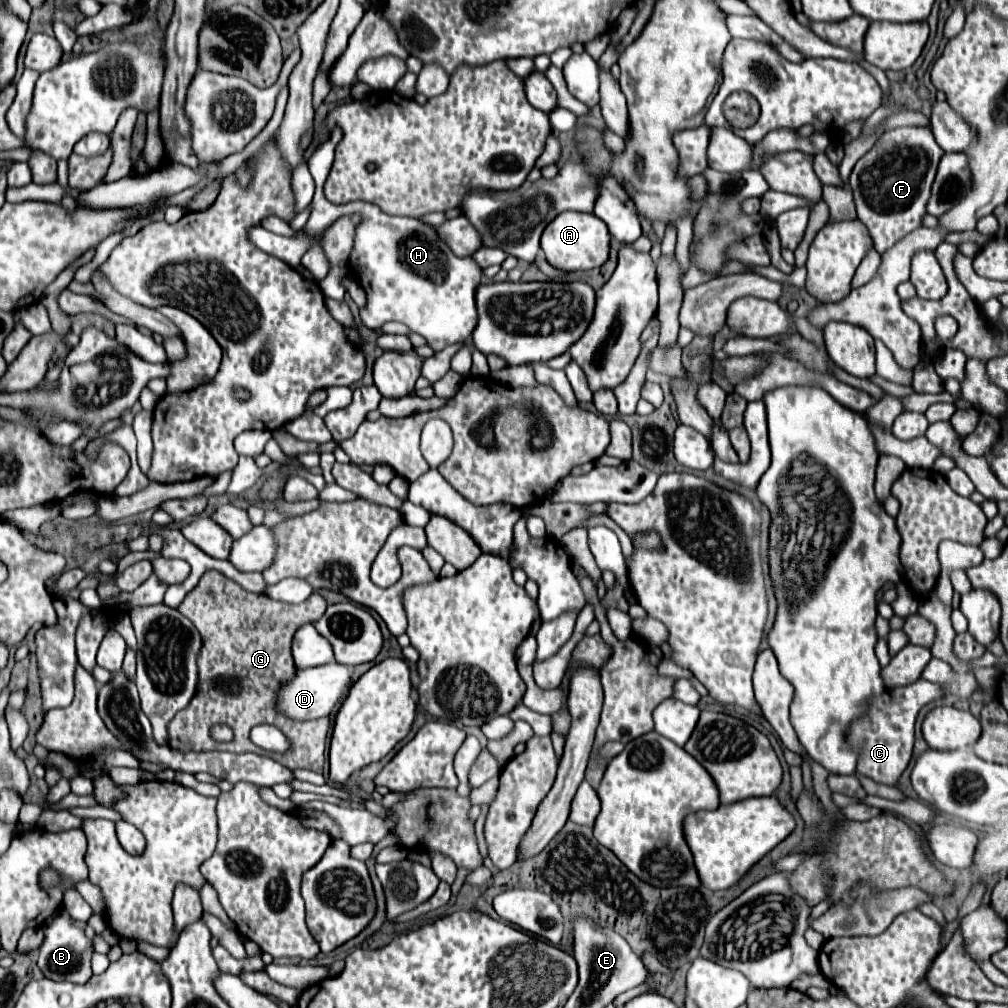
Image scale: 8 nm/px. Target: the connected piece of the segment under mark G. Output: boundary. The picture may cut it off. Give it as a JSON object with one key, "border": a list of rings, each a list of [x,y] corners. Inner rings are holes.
{"border":[[[206,572],[198,586],[182,600],[178,610],[200,630],[202,650],[198,656],[198,690],[186,710],[180,710],[168,726],[168,744],[182,752],[254,752],[274,758],[282,766],[296,770],[306,768],[322,772],[324,750],[330,730],[330,718],[312,722],[292,722],[276,712],[276,690],[284,680],[296,672],[290,644],[298,626],[316,622],[326,612],[326,600],[312,594],[302,604],[286,604],[268,598],[266,594],[252,594],[242,590],[232,580],[218,572]],[[218,722],[234,730],[234,740],[220,744],[210,738],[210,728]],[[258,724],[272,724],[288,738],[290,748],[282,754],[268,752],[250,742],[250,730]]]}

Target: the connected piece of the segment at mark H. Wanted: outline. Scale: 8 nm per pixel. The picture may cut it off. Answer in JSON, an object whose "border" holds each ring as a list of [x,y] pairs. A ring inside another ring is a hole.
{"border":[[[326,140],[310,158],[310,174],[316,182],[316,192],[306,230],[310,234],[320,234],[344,214],[362,214],[362,224],[356,230],[356,242],[350,256],[350,268],[358,272],[360,286],[368,296],[368,306],[360,310],[364,326],[378,330],[384,322],[402,322],[412,332],[420,334],[434,352],[466,340],[478,322],[474,302],[478,282],[482,282],[482,270],[478,264],[470,256],[454,256],[436,230],[418,218],[390,216],[376,204],[362,200],[348,204],[328,202],[324,196],[324,182],[332,168],[334,146],[336,144]]]}

